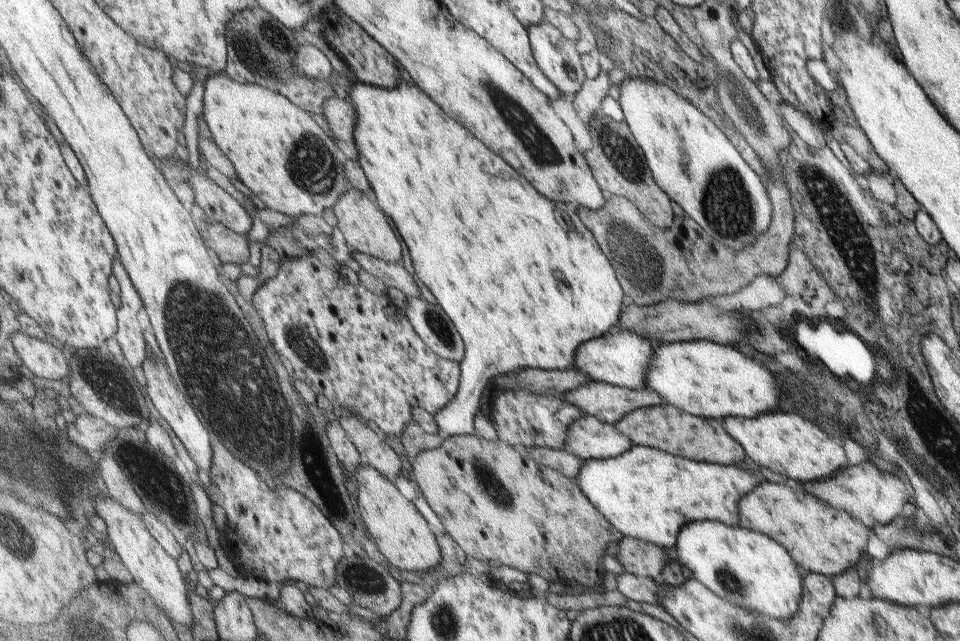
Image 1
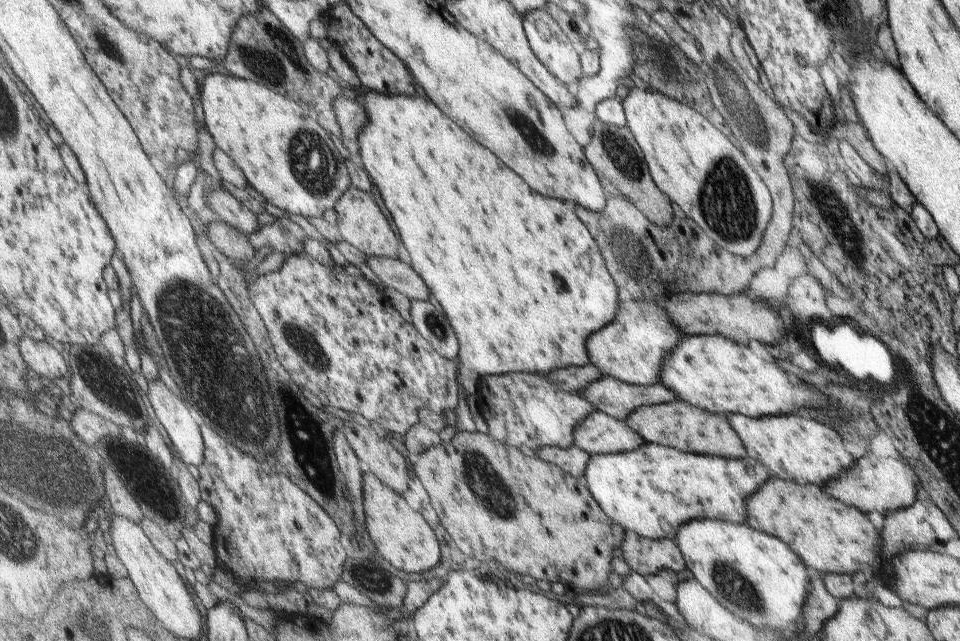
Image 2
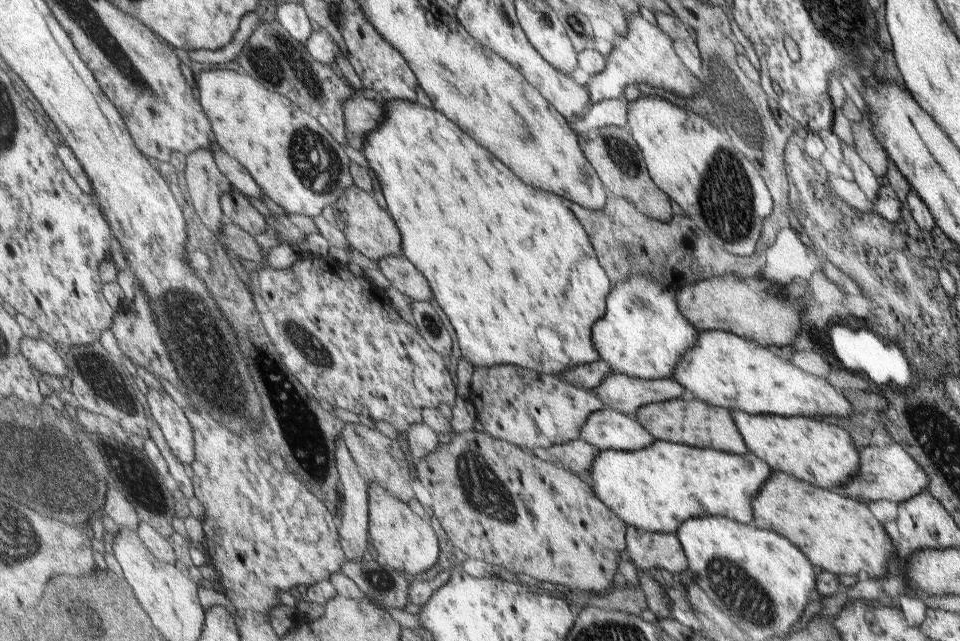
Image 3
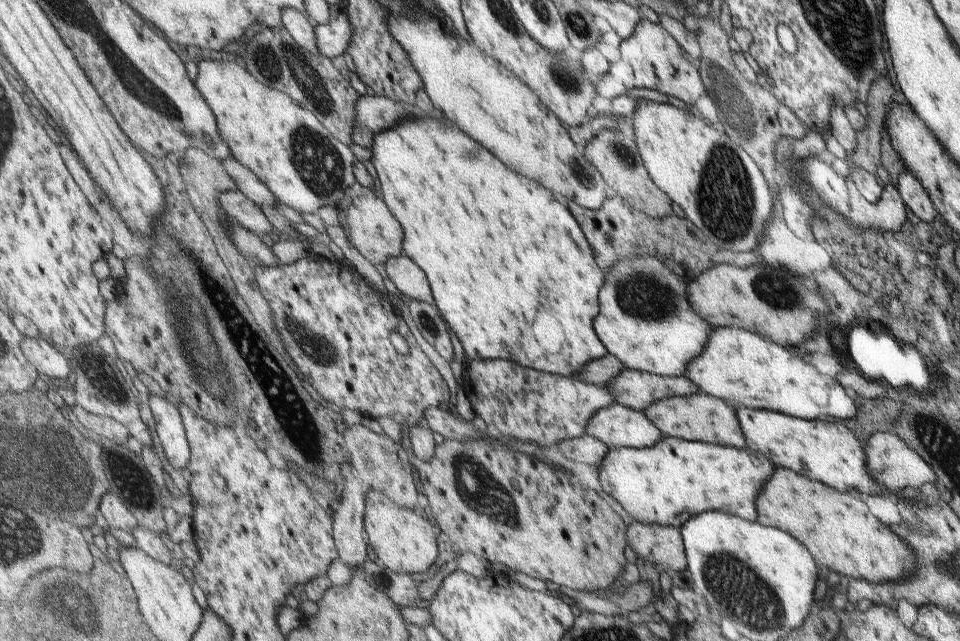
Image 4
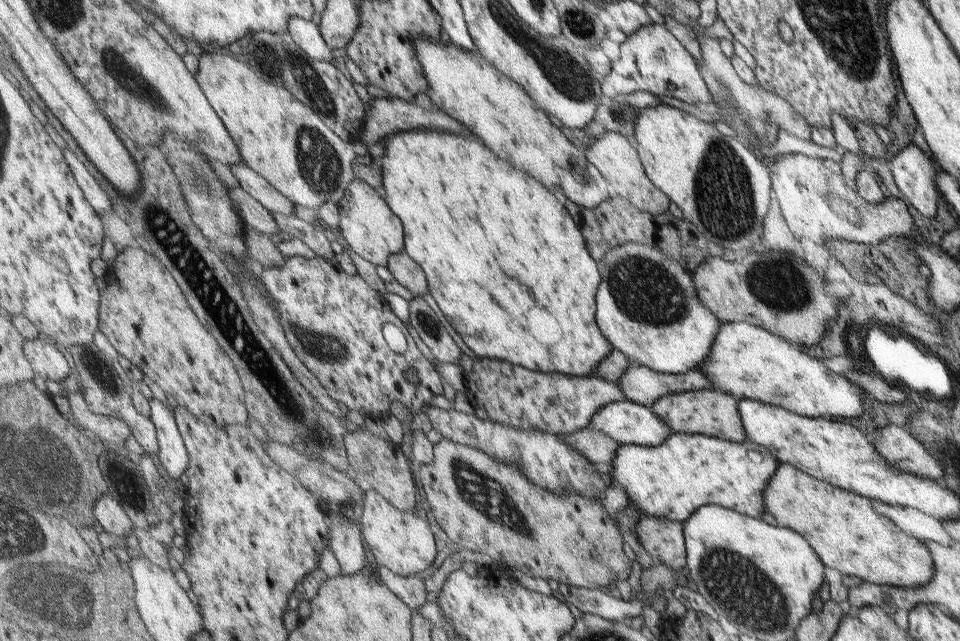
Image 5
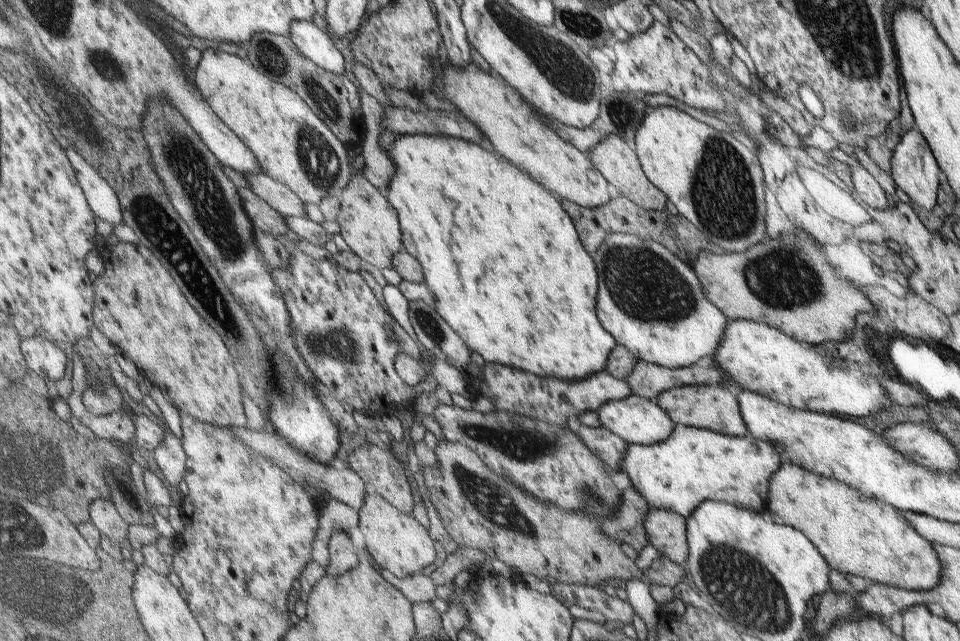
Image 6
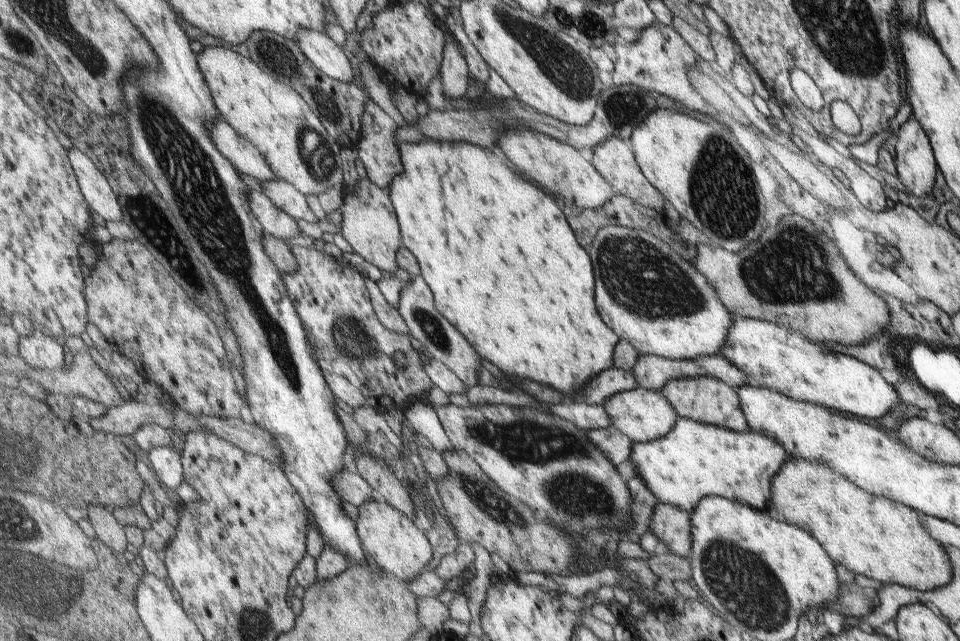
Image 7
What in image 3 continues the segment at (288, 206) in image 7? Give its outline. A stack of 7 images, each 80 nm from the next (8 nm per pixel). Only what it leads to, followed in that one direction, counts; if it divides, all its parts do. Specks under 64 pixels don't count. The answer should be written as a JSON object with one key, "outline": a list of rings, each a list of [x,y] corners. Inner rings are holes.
{"outline":[[[223,149],[214,153],[221,172],[232,182],[235,190],[241,191],[247,197],[259,199],[264,191],[251,173],[236,158],[227,154]]]}

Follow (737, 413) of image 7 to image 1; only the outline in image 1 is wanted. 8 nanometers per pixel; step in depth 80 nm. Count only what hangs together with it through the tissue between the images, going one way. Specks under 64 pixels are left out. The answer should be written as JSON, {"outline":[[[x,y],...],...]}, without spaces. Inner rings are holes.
{"outline":[[[669,404],[632,410],[615,426],[629,437],[633,445],[657,449],[690,461],[714,465],[737,465],[746,459],[744,449],[725,430],[722,419],[694,417]]]}

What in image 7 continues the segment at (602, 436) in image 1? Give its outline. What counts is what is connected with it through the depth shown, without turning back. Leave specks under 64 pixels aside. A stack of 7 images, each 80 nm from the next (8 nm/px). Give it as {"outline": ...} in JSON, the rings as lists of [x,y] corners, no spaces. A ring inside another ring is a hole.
{"outline":[[[641,387],[611,397],[604,405],[612,426],[629,437],[632,443],[646,443],[664,437],[675,424],[676,414],[659,391],[648,391]]]}

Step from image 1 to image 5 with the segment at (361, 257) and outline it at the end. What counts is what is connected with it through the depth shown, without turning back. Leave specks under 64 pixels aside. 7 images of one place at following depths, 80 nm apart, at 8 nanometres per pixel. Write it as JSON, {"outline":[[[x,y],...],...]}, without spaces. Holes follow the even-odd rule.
{"outline":[[[405,251],[392,255],[387,266],[395,280],[414,297],[425,296],[429,292],[427,276],[423,268]]]}

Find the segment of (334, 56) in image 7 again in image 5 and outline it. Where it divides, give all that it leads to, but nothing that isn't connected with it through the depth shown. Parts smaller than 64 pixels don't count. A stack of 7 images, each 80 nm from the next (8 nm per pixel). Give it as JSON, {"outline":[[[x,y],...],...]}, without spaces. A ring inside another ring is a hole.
{"outline":[[[292,16],[288,22],[288,32],[310,57],[320,61],[333,62],[333,49],[323,38],[320,25],[315,26],[307,19]]]}

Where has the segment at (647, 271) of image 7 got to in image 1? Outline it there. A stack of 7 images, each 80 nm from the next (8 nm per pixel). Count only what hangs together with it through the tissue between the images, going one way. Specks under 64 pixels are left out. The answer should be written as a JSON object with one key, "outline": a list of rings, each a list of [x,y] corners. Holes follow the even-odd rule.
{"outline":[[[618,328],[611,334],[583,344],[576,352],[575,369],[586,374],[590,381],[638,389],[645,386],[645,371],[648,370],[648,360],[655,347],[654,341],[640,337],[633,331]]]}

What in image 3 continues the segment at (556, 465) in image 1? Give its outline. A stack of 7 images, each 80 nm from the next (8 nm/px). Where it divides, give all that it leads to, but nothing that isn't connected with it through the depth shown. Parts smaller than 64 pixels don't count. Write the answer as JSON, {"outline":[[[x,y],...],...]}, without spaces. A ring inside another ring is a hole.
{"outline":[[[581,438],[563,445],[553,445],[548,452],[576,475],[582,471],[590,471],[595,458],[600,454],[594,445],[588,444]]]}

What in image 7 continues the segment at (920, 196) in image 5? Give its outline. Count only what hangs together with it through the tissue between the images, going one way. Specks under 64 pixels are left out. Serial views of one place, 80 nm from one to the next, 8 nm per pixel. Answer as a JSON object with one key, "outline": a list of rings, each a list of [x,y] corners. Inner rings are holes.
{"outline":[[[909,116],[895,135],[894,167],[896,177],[908,195],[929,196],[935,180],[935,154],[928,135],[913,116]]]}

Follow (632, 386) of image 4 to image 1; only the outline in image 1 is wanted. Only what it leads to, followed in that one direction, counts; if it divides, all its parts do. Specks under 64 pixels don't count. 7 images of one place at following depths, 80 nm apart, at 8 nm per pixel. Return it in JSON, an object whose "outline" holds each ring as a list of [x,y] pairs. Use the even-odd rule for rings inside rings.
{"outline":[[[596,381],[583,383],[560,398],[578,406],[585,416],[595,417],[612,425],[617,424],[632,410],[665,404],[649,387],[630,389]]]}

